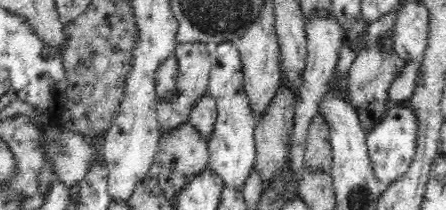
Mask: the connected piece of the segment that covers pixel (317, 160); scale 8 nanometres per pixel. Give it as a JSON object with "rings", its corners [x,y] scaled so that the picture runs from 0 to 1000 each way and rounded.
{"rings":[[[713,529],[693,600],[691,676],[682,743],[682,795],[742,819],[747,733],[735,586]]]}

